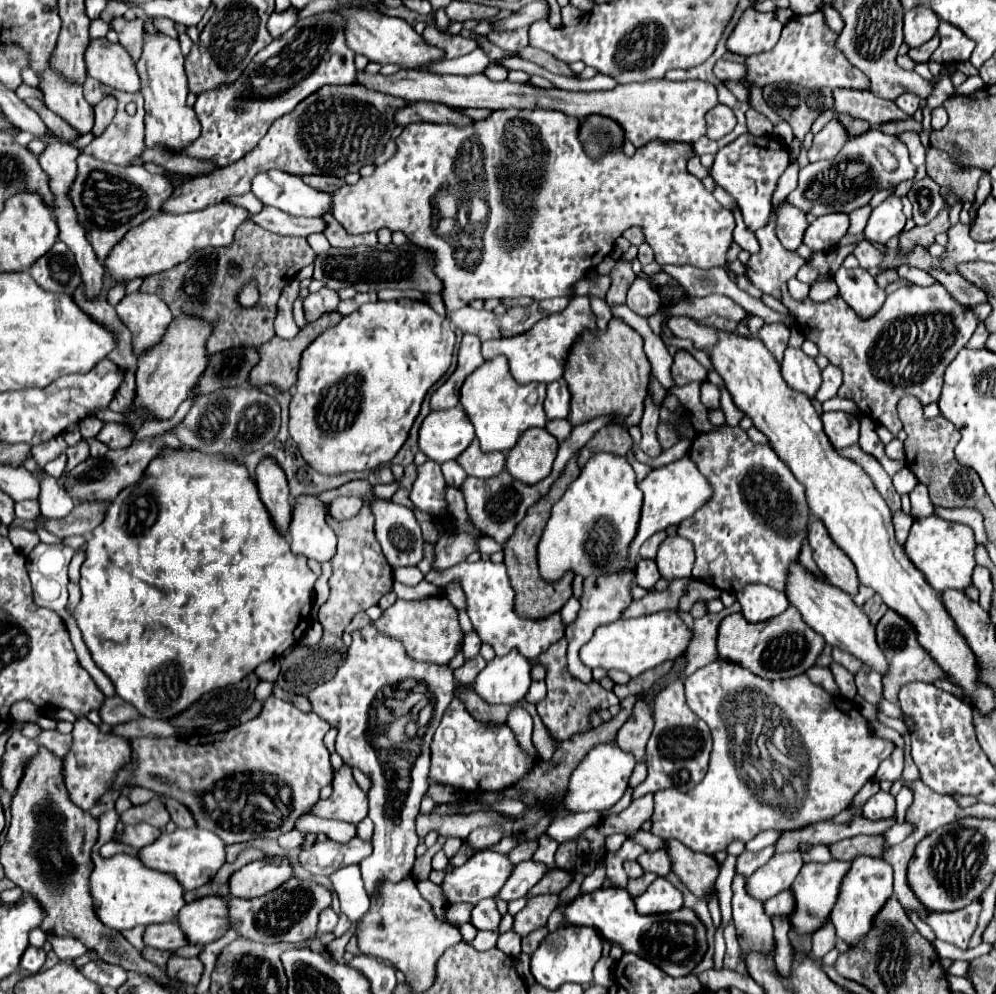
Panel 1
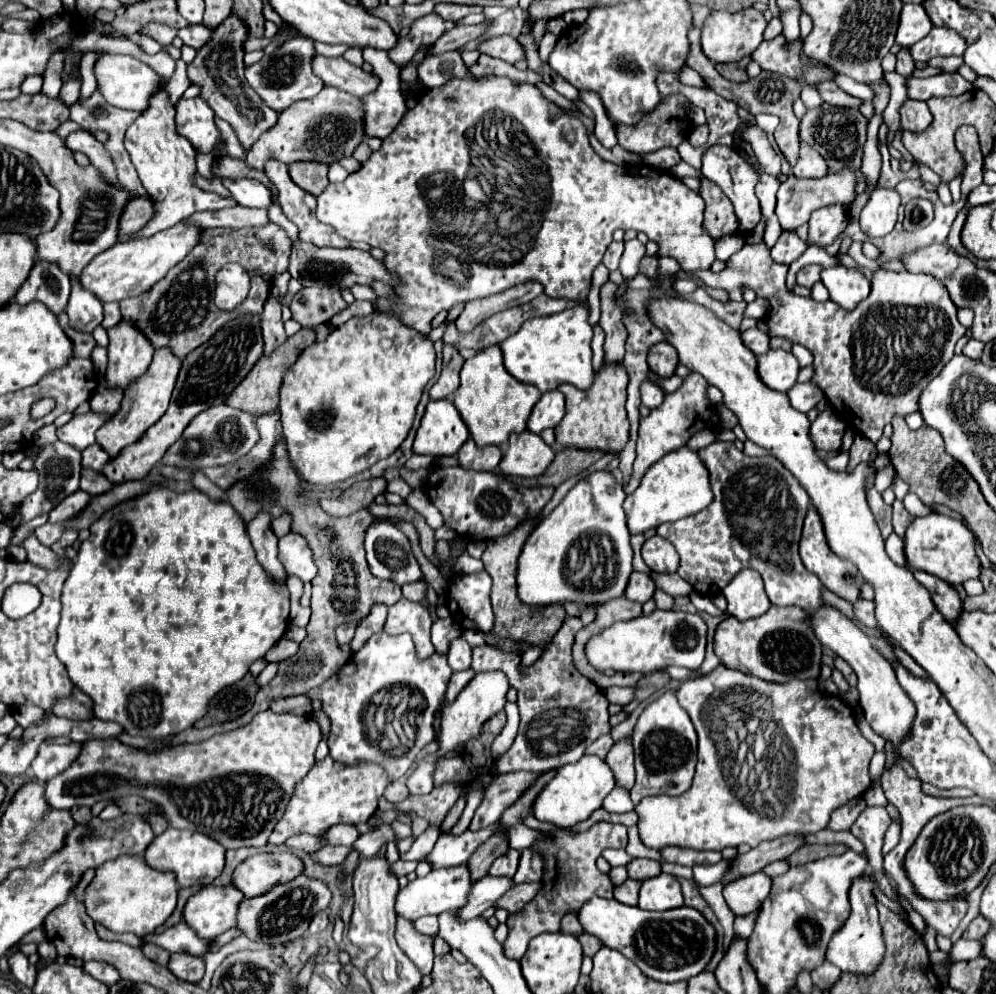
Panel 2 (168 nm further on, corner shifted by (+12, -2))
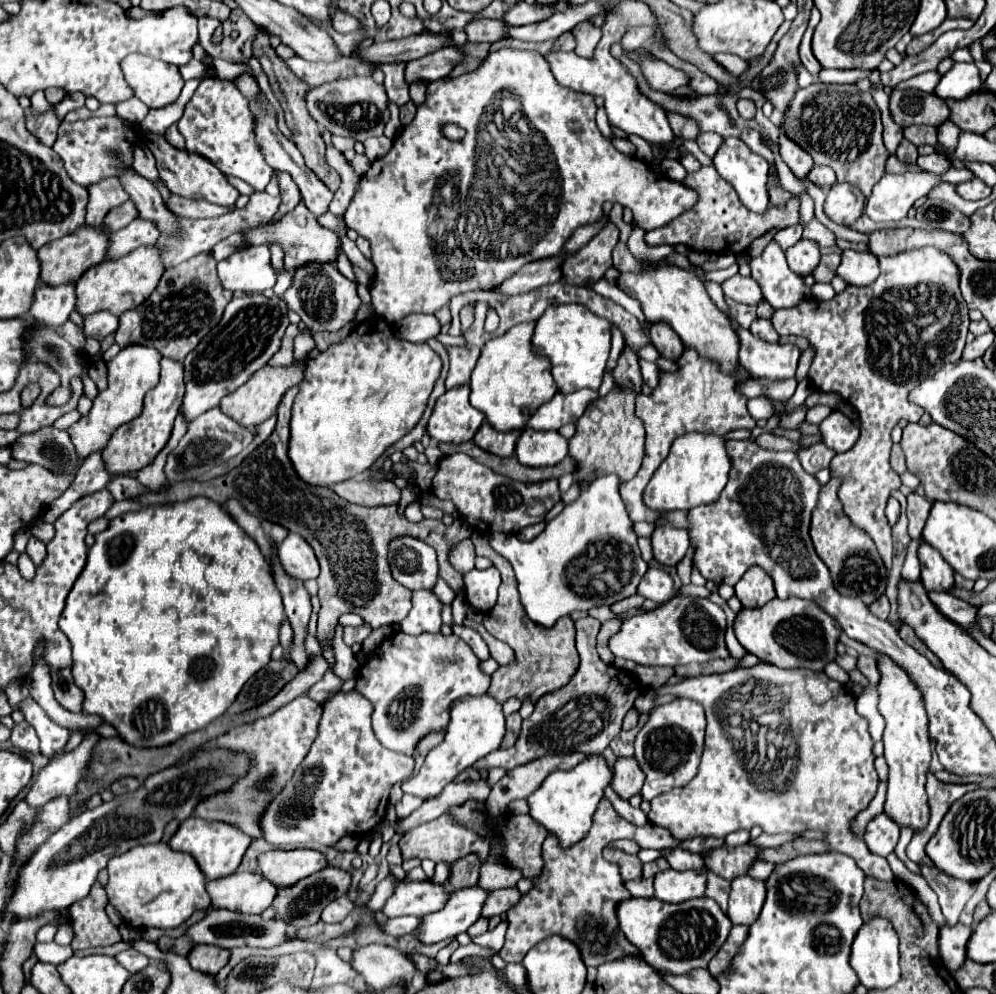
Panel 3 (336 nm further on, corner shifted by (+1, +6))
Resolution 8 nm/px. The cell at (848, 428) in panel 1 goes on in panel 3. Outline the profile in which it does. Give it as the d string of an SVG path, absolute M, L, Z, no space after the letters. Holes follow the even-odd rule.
M832 412L820 422L822 440L828 448L832 448L836 454L848 452L858 442L858 428L840 412Z

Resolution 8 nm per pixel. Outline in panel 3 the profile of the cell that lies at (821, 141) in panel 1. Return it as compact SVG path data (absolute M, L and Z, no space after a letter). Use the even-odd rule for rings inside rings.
M814 166L814 168L810 170L808 180L814 182L816 186L820 186L822 190L828 190L828 188L836 182L836 176L834 176L834 170L832 170L832 168L826 168L826 166Z

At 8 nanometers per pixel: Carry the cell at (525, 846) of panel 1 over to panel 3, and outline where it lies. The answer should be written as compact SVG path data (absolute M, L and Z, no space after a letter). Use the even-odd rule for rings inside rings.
M484 864L480 868L478 888L482 890L498 890L498 888L514 888L522 876L518 872L510 872L510 868L502 868L502 864Z

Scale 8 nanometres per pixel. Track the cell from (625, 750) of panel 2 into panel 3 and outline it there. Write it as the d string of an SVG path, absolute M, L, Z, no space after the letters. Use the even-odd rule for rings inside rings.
M618 758L614 766L614 778L612 788L622 800L630 800L634 794L642 790L644 776L638 768L638 762L634 758Z

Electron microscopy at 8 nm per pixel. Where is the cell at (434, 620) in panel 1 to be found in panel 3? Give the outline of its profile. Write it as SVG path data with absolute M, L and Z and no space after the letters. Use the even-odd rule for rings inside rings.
M416 590L412 594L412 610L402 620L402 632L406 634L424 634L440 632L442 620L442 602L432 590Z

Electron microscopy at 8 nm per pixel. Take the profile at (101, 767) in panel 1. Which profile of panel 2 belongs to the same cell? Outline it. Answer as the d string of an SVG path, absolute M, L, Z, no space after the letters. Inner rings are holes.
M79 742L69 744L41 744L35 760L31 762L31 772L39 784L49 782L51 778L65 772L81 752Z

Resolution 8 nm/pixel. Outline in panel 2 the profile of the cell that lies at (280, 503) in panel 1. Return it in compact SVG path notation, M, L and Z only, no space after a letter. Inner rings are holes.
M261 510L249 524L247 524L247 534L251 538L251 544L257 552L259 564L275 578L285 578L285 570L277 560L277 536L271 530L271 516Z

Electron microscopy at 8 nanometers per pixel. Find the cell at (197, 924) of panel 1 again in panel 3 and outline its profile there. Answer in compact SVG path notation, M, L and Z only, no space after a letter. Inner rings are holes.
M234 872L208 882L212 908L230 908L242 914L262 914L278 894L278 886L258 872Z

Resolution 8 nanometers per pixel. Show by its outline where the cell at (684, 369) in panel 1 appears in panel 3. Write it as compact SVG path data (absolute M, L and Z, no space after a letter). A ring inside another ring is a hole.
M654 322L650 326L650 340L656 346L656 350L660 352L660 356L664 356L668 360L676 362L678 356L682 356L682 352L684 352L684 344L682 344L680 336L666 322Z

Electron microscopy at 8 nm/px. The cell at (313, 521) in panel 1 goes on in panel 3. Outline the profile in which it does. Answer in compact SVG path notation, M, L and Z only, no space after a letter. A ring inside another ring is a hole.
M288 534L282 544L278 544L278 560L284 572L298 580L310 580L318 578L320 566L316 562L316 556L312 548L306 544L306 540L298 538L298 534Z

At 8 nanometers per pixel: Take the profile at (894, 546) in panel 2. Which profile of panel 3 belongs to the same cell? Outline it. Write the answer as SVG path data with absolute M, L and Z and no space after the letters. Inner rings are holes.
M922 540L910 542L910 550L908 550L908 556L906 556L904 568L902 568L902 580L906 580L906 582L920 582L920 564L918 564L918 558L916 558L918 542L922 542Z

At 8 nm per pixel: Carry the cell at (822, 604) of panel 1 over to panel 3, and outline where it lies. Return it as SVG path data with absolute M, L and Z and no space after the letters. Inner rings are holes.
M878 654L878 666L882 672L882 680L878 684L878 694L880 694L878 710L886 720L882 742L884 742L884 758L890 770L884 814L890 816L900 828L908 826L914 832L924 830L930 820L930 806L924 786L932 760L926 710L922 708L922 696L918 694L918 688L910 684L906 672L902 672L888 656L882 654Z

